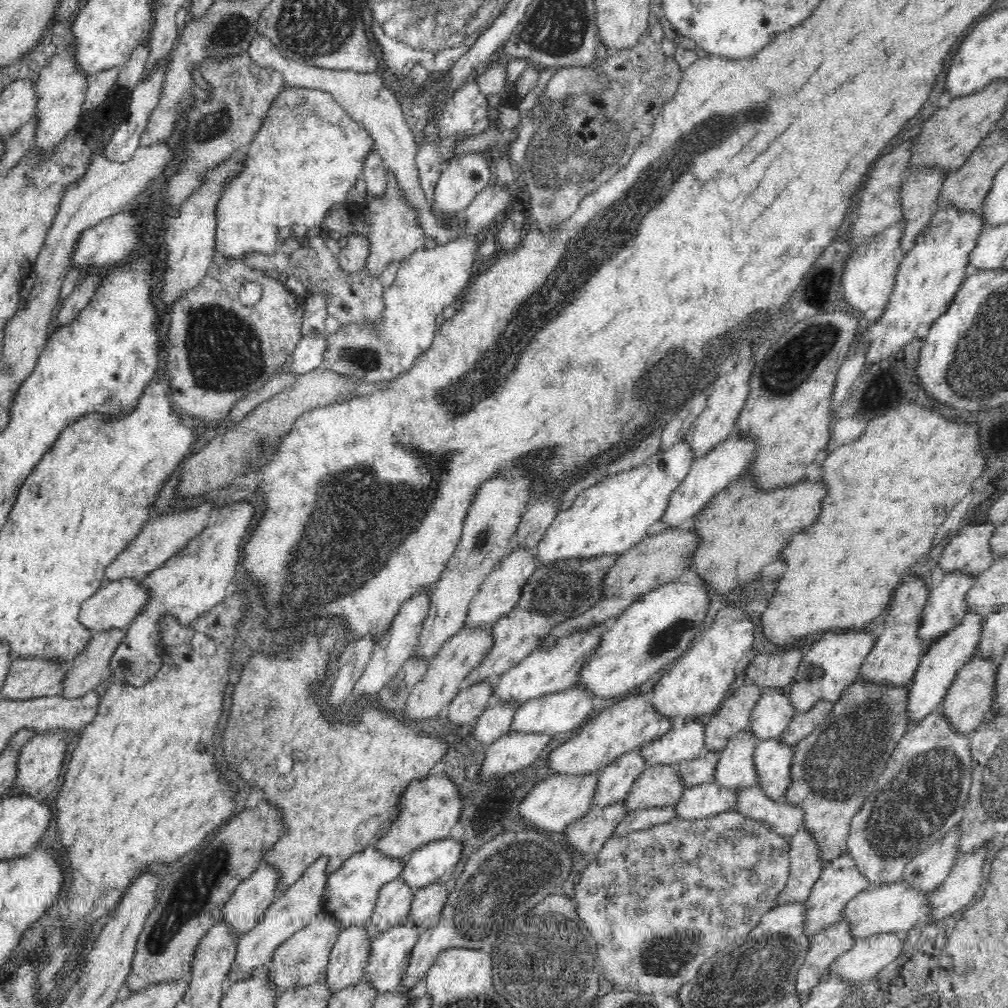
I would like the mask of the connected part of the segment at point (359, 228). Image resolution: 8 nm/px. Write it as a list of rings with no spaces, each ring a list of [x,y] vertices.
[[[388,170],[385,177],[387,187],[381,195],[372,195],[367,190],[362,201],[345,205],[352,219],[353,234],[367,240],[367,257],[363,271],[373,278],[379,278],[384,267],[389,263],[393,261],[399,263],[415,250],[423,248],[426,241],[424,231],[417,226],[416,213],[409,204],[406,204],[397,187],[393,172]]]

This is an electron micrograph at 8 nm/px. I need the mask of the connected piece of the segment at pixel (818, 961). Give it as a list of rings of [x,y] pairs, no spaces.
[[[838,921],[832,926],[828,926],[819,934],[814,935],[808,940],[807,951],[802,966],[795,976],[795,984],[791,990],[795,990],[796,998],[800,1003],[808,1000],[812,989],[827,976],[828,966],[842,956],[853,945],[854,939],[850,936],[848,924]]]

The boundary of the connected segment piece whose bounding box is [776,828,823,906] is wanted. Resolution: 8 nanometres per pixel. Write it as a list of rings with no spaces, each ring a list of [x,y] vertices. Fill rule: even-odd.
[[[798,829],[788,839],[789,871],[785,887],[776,897],[776,906],[803,903],[823,866],[817,861],[817,846],[804,829]]]

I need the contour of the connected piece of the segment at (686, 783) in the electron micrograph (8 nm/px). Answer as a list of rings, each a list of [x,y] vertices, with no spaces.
[[[704,752],[694,760],[682,761],[675,766],[684,788],[692,788],[713,782],[713,772],[718,760],[718,753]]]

